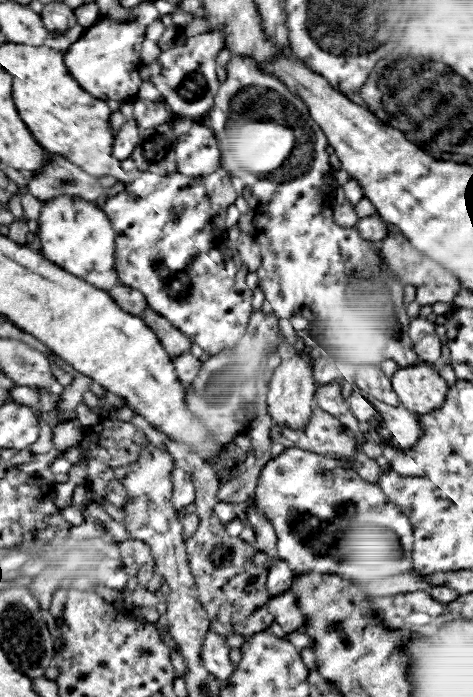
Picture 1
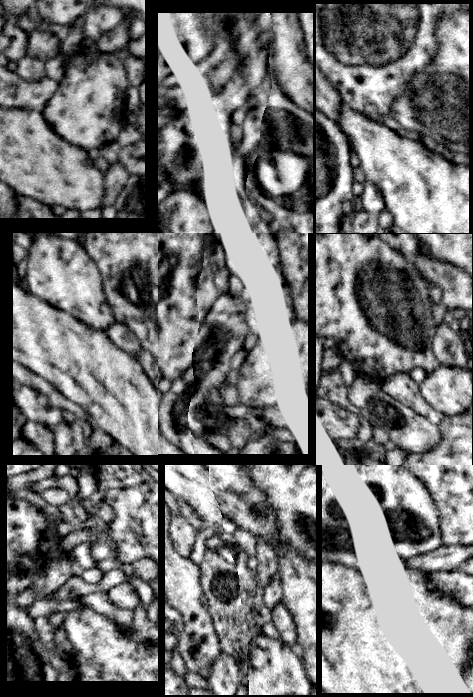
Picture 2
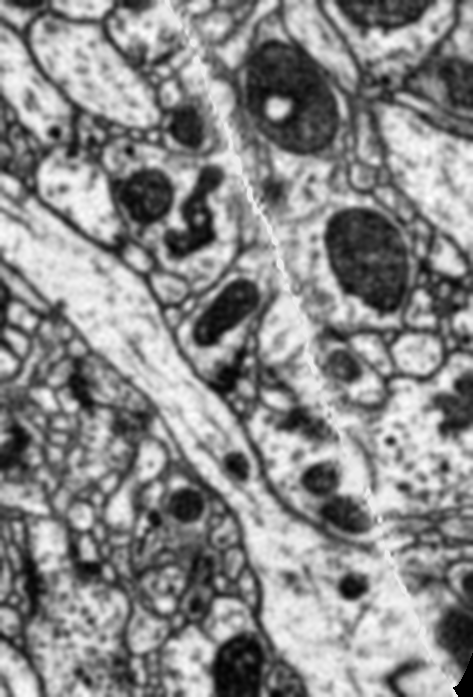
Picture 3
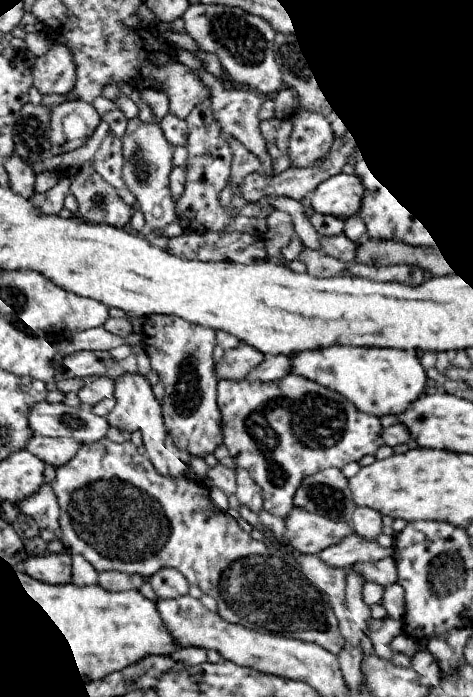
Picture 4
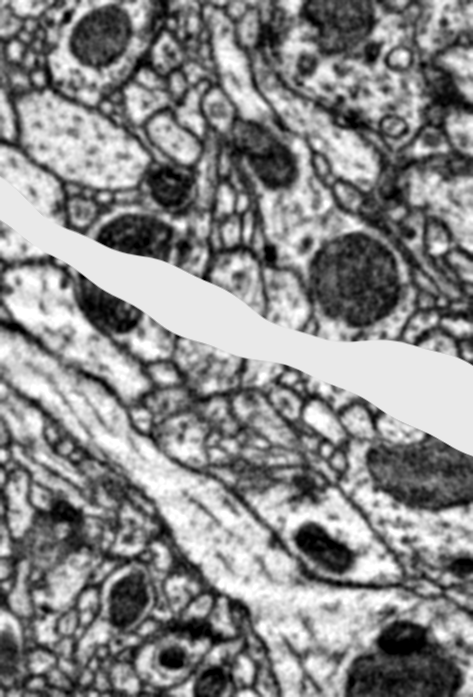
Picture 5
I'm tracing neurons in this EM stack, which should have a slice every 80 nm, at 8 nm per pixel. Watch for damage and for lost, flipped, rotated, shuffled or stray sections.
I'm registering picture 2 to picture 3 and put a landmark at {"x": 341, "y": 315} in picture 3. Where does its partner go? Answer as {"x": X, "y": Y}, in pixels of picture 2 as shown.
{"x": 368, "y": 359}

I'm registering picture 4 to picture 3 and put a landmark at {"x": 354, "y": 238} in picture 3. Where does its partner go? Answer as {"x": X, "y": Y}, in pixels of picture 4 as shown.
{"x": 137, "y": 525}

